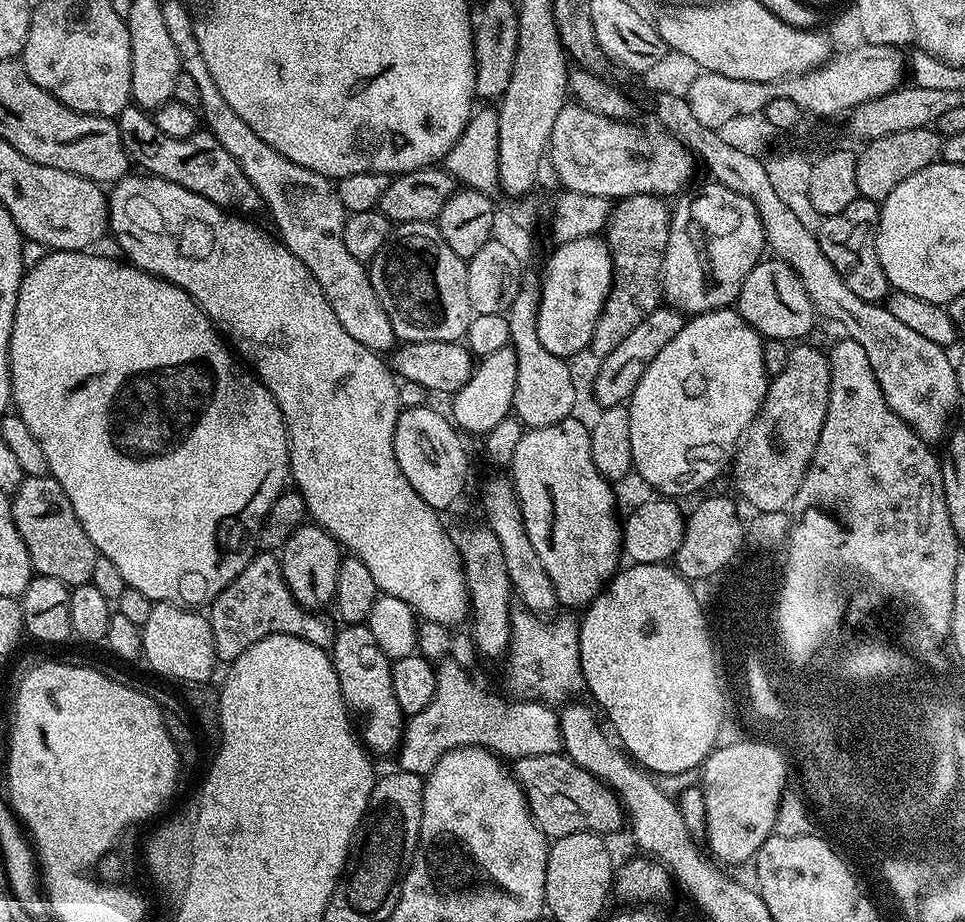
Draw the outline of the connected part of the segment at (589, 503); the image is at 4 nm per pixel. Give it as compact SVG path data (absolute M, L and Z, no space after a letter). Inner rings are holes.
M576 419L527 429L514 450L510 479L516 488L526 534L530 534L534 551L542 558L550 582L554 582L557 601L563 607L565 604L583 610L618 571L622 520L616 517L613 485L598 474L594 458L590 458L589 425Z

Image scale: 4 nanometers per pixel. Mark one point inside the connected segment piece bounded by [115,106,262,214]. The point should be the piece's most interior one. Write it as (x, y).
(199, 162)

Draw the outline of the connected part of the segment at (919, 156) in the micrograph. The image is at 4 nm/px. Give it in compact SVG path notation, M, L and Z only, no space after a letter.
M919 127L916 130L904 130L901 133L884 135L869 141L860 150L855 164L855 184L857 193L865 200L883 202L911 174L935 163L943 149L943 137L937 129Z

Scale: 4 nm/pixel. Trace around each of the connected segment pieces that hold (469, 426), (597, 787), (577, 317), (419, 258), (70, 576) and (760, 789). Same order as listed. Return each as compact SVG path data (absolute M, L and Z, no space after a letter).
M507 346L494 352L486 354L473 367L472 377L451 397L452 412L451 419L455 427L461 433L473 432L477 438L483 437L498 422L502 422L512 412L512 403L514 402L514 386L518 382L518 362L516 361L516 352L512 347Z
M560 752L527 756L515 761L514 775L528 799L528 809L536 825L549 838L575 832L609 834L625 827L624 805L616 793Z
M599 235L574 238L565 244L556 244L553 249L548 265L542 271L536 329L538 339L542 346L546 346L546 350L550 350L550 354L573 358L572 356L578 355L583 348L585 351L592 343L594 326L602 314L608 291L612 288L612 257L608 255L607 243Z
M430 220L395 225L388 234L384 248L378 250L368 268L374 294L378 294L378 302L382 302L382 310L386 310L390 318L390 326L394 326L397 337L404 342L460 340L465 335L474 315L470 306L470 294L466 294L467 273L465 260L454 254L450 246L446 246L446 238L442 238L439 227Z
M50 475L25 476L10 499L12 521L18 526L18 534L22 534L22 542L26 542L33 573L58 578L58 582L69 586L89 583L98 553L86 530L82 530L82 522L78 522L78 514L74 514L74 506L70 506L70 498L66 498L60 483Z
M753 738L723 744L712 751L702 765L704 828L708 831L707 851L721 865L729 866L744 864L747 860L749 863L762 842L773 835L778 802L789 784L785 753L776 745Z

